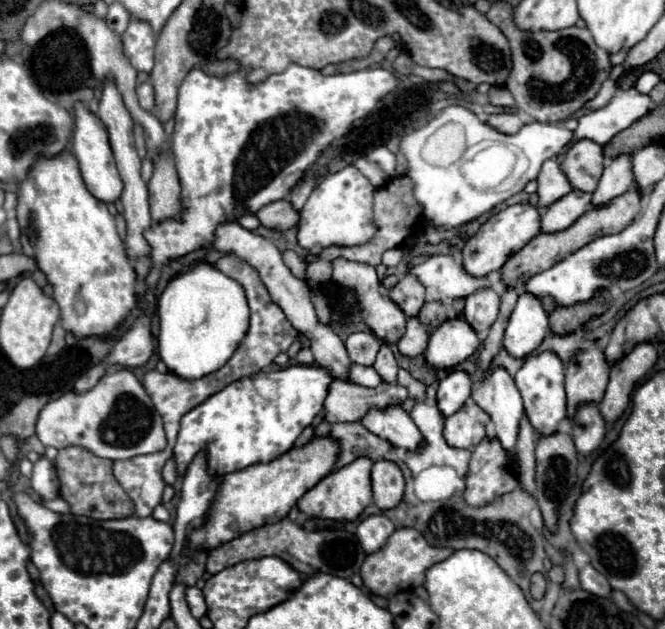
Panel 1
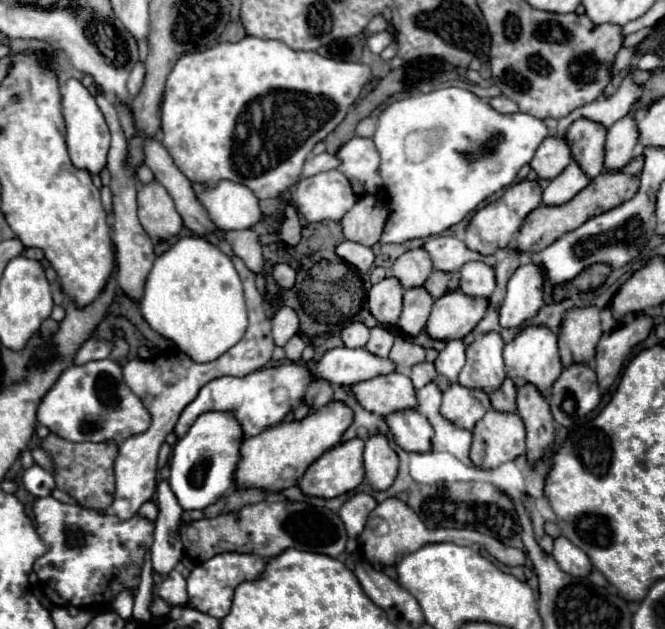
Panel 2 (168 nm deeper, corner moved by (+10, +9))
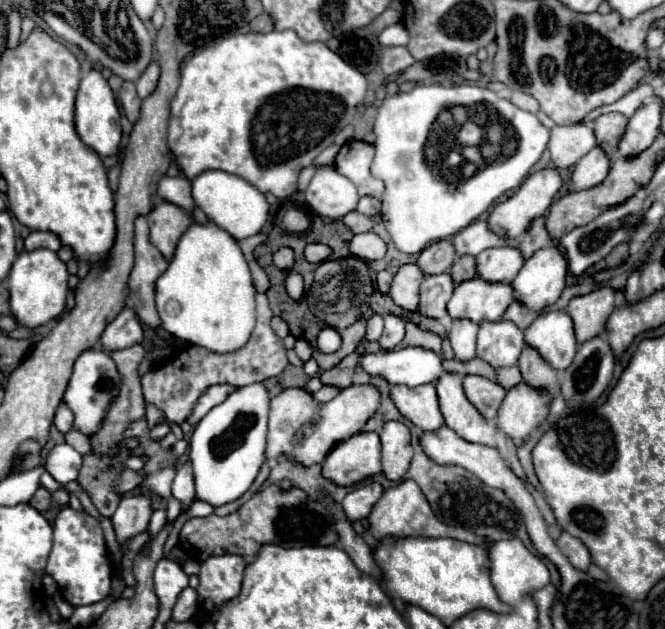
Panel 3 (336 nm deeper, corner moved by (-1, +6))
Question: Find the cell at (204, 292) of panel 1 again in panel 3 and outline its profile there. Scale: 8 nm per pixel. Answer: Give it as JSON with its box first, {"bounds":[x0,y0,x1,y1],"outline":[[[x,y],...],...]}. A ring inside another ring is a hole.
{"bounds":[156,225,256,353],"outline":[[[190,225],[168,269],[156,281],[156,309],[162,327],[174,337],[212,353],[242,349],[256,325],[254,283],[236,239],[218,225]]]}

